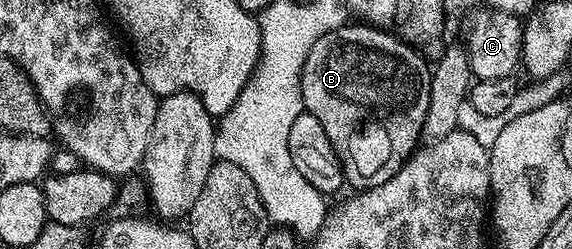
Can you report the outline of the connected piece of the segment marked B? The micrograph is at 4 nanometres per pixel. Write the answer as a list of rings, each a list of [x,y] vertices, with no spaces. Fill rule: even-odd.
[[[370,24],[350,25],[337,26],[312,44],[302,69],[302,105],[305,113],[320,120],[320,128],[324,128],[342,164],[343,179],[359,192],[392,179],[414,154],[422,138],[424,116],[428,116],[432,70],[409,41],[393,38],[390,32]]]

